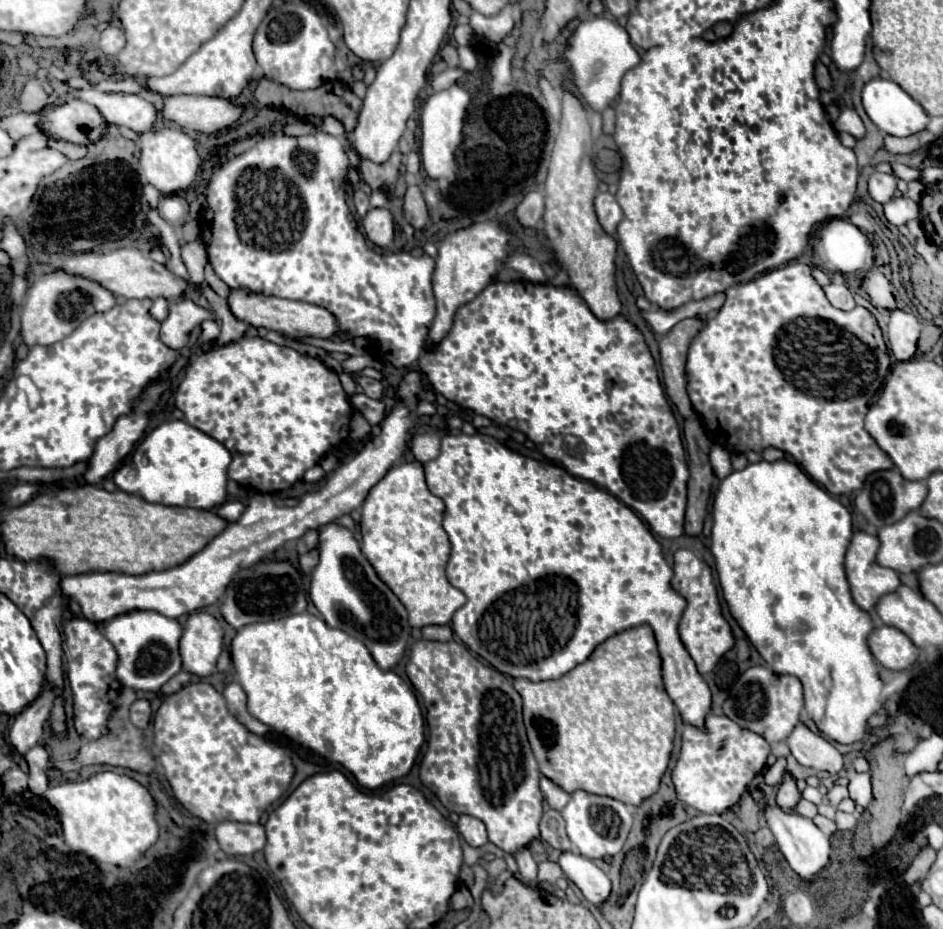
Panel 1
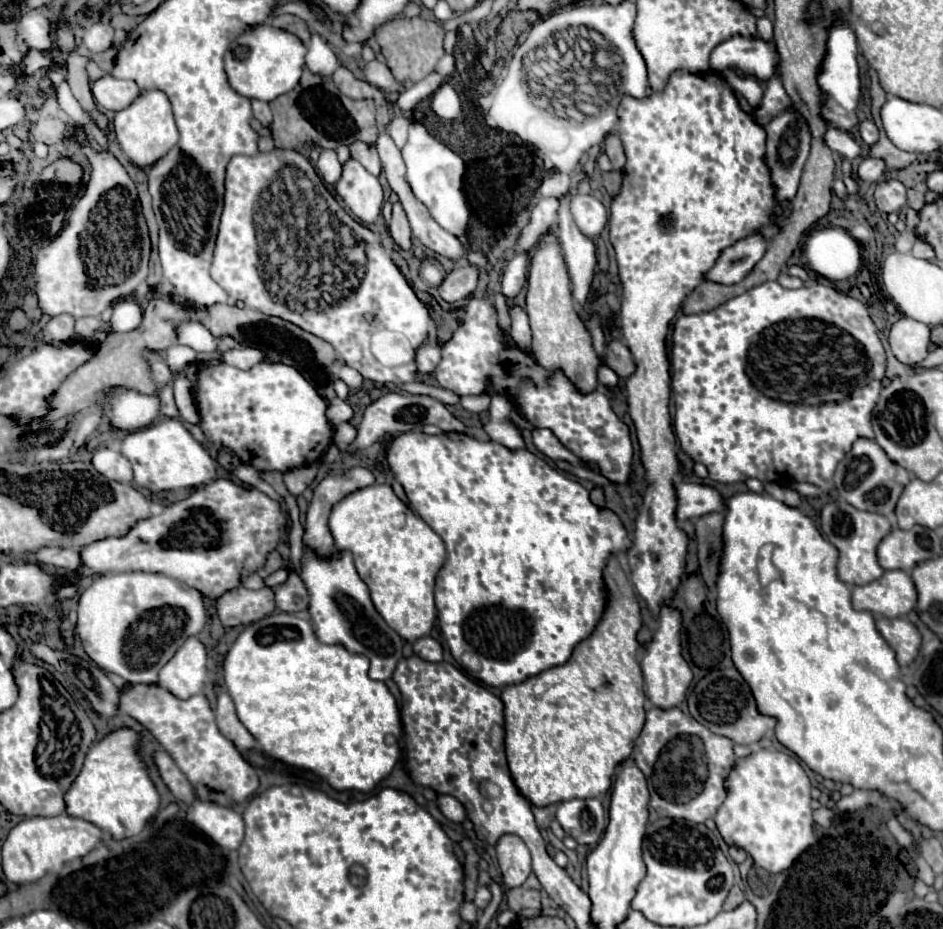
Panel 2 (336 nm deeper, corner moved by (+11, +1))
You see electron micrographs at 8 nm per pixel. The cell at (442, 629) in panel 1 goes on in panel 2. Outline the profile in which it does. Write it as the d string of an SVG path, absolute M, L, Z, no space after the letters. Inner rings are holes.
M430 636L416 640L412 644L412 648L414 648L414 654L420 656L422 660L426 660L426 662L440 662L442 660L442 646L440 646L438 640L434 640Z

